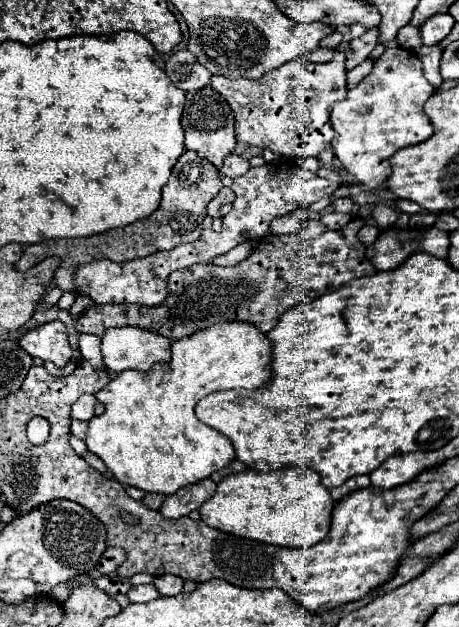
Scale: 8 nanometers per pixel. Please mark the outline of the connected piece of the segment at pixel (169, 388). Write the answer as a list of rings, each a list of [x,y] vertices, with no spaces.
[[[217,324],[215,328],[205,328],[203,332],[195,332],[195,336],[189,336],[187,340],[177,340],[173,342],[173,360],[167,362],[167,364],[155,364],[151,370],[147,372],[135,372],[135,370],[125,370],[121,374],[117,374],[105,388],[101,388],[95,398],[99,404],[105,406],[103,414],[99,416],[93,416],[89,420],[89,430],[87,430],[87,448],[89,452],[93,452],[95,456],[99,456],[105,466],[109,468],[109,472],[113,474],[115,480],[119,480],[121,484],[127,484],[127,486],[135,486],[143,492],[155,492],[155,494],[165,494],[165,496],[171,496],[175,494],[179,488],[183,486],[189,486],[189,484],[197,484],[205,478],[209,478],[213,472],[225,468],[227,464],[231,464],[235,460],[235,452],[233,452],[233,444],[221,434],[221,432],[215,432],[211,428],[207,428],[205,424],[201,424],[201,420],[197,420],[193,408],[197,404],[199,398],[205,398],[209,396],[211,392],[217,392],[217,390],[233,390],[233,388],[245,388],[245,390],[255,390],[259,386],[263,386],[269,376],[271,376],[271,342],[267,336],[263,336],[257,328],[251,328],[249,324]]]

